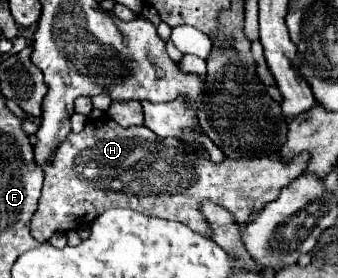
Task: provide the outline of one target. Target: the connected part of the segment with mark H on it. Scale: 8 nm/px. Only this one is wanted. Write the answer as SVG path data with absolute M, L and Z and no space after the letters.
M111 117L91 119L87 121L83 131L69 133L67 139L55 151L51 163L43 167L45 171L43 195L39 199L39 209L31 219L31 235L39 243L45 243L57 231L65 233L81 229L83 221L91 223L107 209L129 207L139 213L149 213L155 217L185 223L193 231L209 237L211 229L199 211L199 201L209 199L217 205L223 205L237 219L237 223L245 223L253 211L259 211L267 203L275 201L279 197L279 191L287 187L293 179L297 179L301 173L305 173L305 169L307 169L307 155L299 155L299 159L291 159L291 163L283 163L283 159L279 157L273 159L263 157L263 159L243 159L243 161L225 159L223 163L215 165L209 159L205 159L205 155L195 153L183 143L177 143L177 139L155 137L145 125L125 129L119 123L115 123Z

